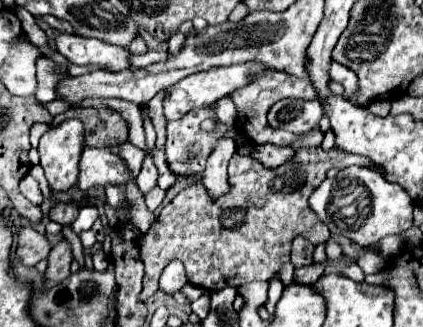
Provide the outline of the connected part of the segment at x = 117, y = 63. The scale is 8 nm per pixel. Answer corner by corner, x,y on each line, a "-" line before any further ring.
59,34
55,38
55,48
69,62
85,66
85,64
101,64
111,72
117,70
133,70
127,56
129,52
119,46
109,46
95,38
83,38
75,34

